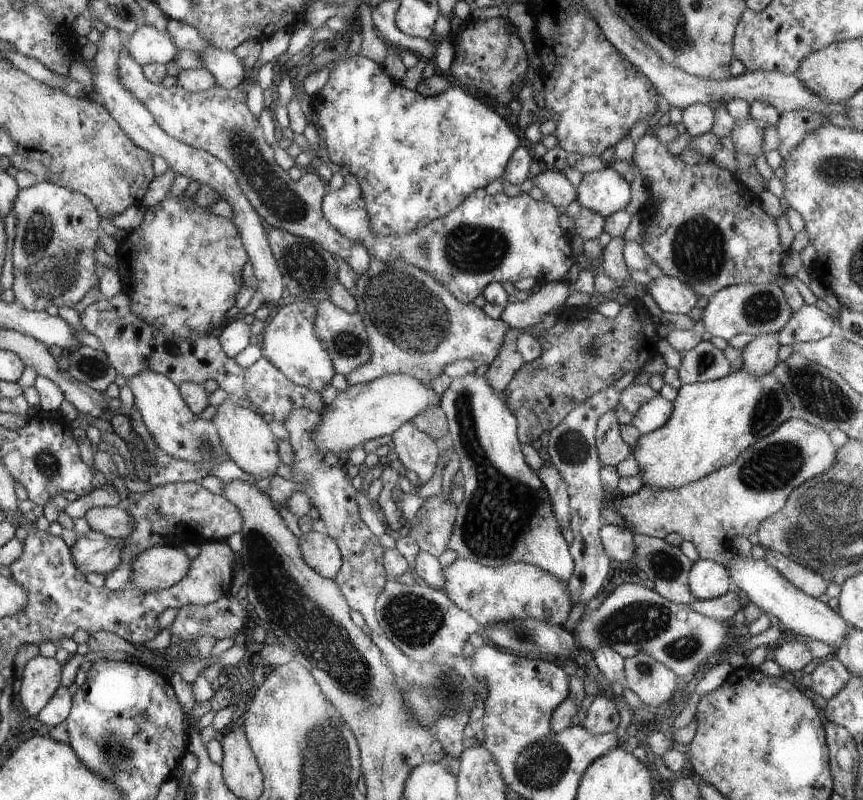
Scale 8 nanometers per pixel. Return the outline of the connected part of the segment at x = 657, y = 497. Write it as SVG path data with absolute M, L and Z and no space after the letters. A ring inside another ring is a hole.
M792 417L785 420L776 430L773 430L768 436L761 438L758 442L755 442L750 448L743 450L740 456L736 458L734 462L731 462L728 466L722 467L720 470L707 474L704 478L696 481L692 484L680 487L679 489L660 490L656 487L649 487L648 485L642 485L638 492L631 496L618 493L612 500L611 504L614 510L622 516L626 529L628 529L633 535L648 535L649 537L656 537L659 539L665 539L670 533L680 533L684 541L690 542L696 548L698 556L702 559L708 559L709 561L717 562L718 564L727 566L729 561L728 554L722 553L722 550L728 550L731 548L731 543L736 535L756 535L759 524L765 521L766 518L776 514L786 504L788 495L796 488L798 488L803 482L814 478L816 475L826 472L837 461L837 450L830 442L830 437L825 430L822 430L814 425L811 425L805 420Z

